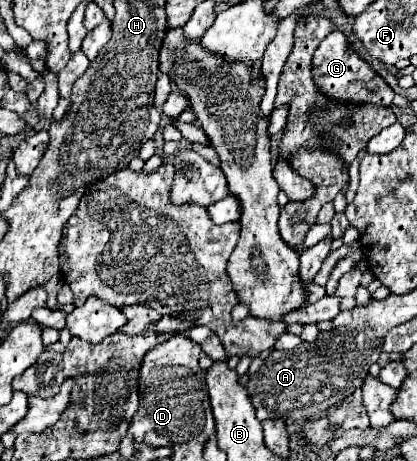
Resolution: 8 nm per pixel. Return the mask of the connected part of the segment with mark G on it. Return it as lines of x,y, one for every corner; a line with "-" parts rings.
335,30
327,38
323,38
319,48
315,50
313,78
315,78
317,86
321,86
321,90
329,92
331,98
339,98
339,100
347,100
347,102
373,102
379,106
391,106
393,96
395,96
391,86
371,68
371,64
367,64
353,50
349,38
339,30

